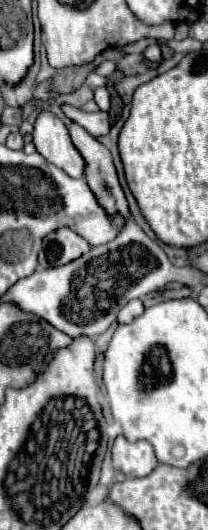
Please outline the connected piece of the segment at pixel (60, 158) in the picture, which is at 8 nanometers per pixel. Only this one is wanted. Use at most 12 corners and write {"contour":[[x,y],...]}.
{"contour":[[50,111],[34,123],[36,151],[70,177],[84,157]]}

